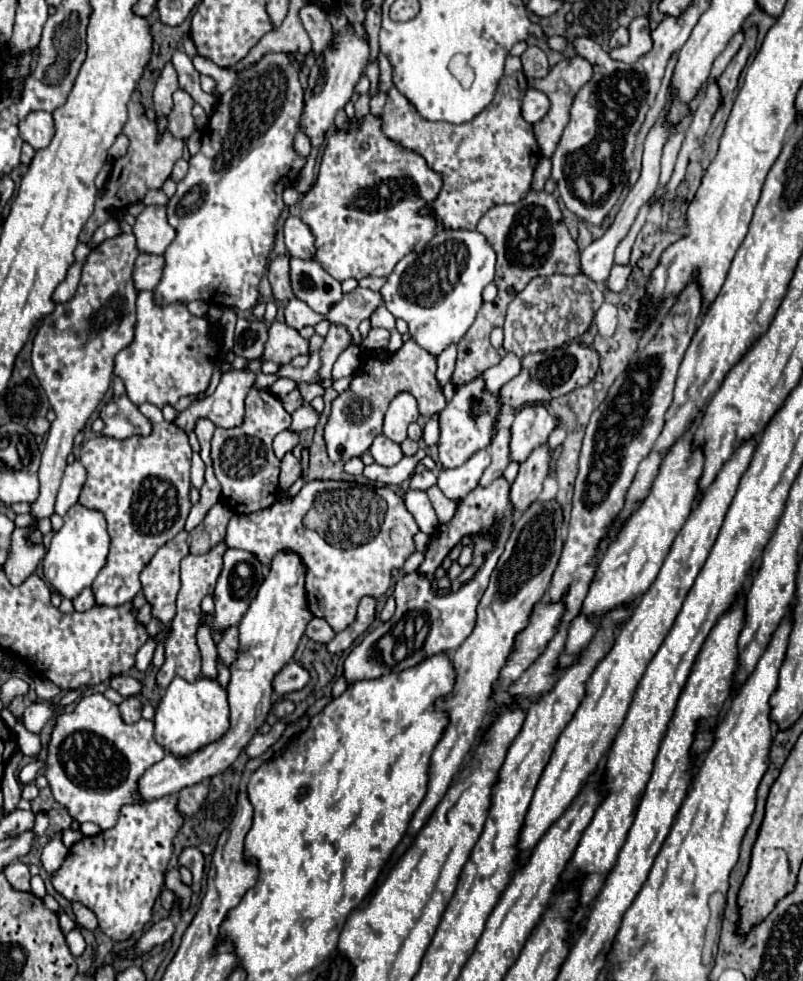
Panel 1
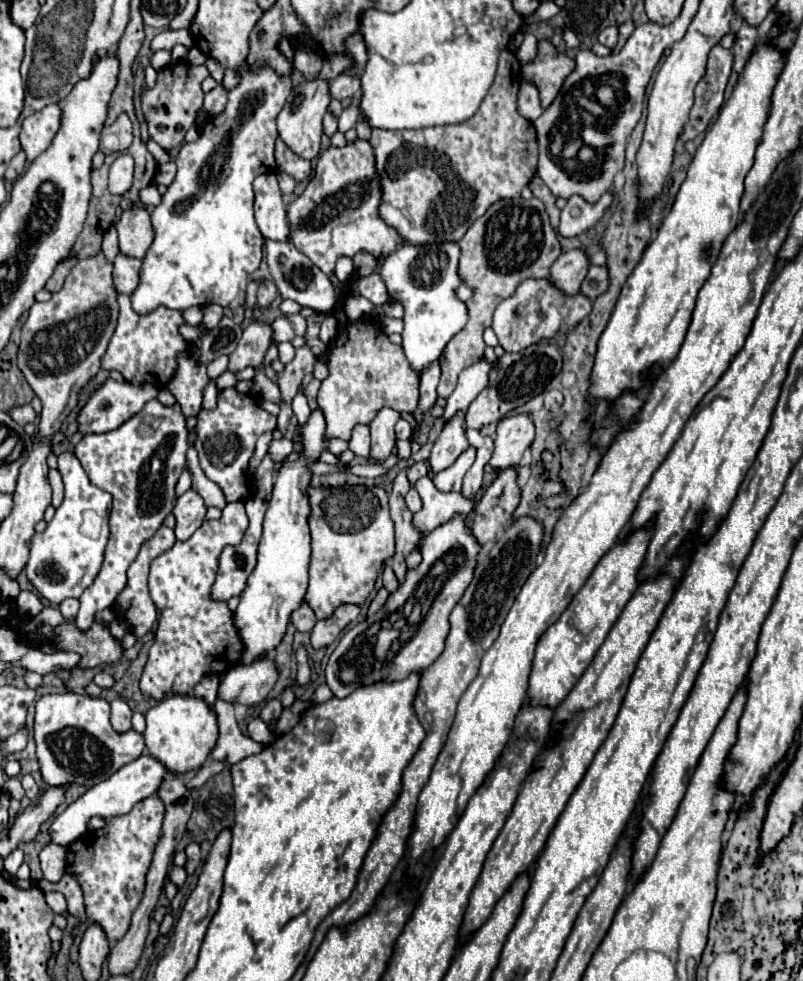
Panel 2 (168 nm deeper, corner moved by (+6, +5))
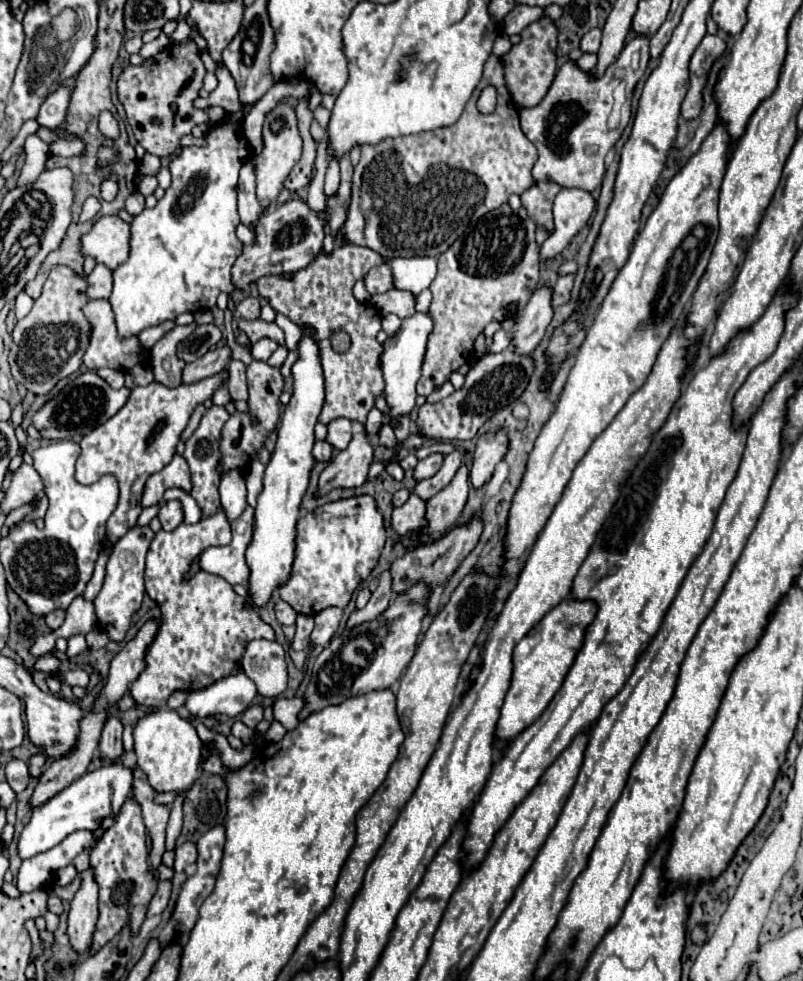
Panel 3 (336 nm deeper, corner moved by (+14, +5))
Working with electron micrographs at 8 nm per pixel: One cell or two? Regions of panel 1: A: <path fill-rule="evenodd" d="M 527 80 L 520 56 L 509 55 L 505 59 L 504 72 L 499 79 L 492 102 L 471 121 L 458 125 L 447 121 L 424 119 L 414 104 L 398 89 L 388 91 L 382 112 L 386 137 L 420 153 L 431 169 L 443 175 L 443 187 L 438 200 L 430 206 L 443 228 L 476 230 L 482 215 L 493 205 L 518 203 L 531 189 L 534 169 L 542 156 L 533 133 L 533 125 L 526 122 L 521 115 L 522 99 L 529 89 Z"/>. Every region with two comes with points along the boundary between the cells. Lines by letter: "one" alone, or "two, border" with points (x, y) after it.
A: one

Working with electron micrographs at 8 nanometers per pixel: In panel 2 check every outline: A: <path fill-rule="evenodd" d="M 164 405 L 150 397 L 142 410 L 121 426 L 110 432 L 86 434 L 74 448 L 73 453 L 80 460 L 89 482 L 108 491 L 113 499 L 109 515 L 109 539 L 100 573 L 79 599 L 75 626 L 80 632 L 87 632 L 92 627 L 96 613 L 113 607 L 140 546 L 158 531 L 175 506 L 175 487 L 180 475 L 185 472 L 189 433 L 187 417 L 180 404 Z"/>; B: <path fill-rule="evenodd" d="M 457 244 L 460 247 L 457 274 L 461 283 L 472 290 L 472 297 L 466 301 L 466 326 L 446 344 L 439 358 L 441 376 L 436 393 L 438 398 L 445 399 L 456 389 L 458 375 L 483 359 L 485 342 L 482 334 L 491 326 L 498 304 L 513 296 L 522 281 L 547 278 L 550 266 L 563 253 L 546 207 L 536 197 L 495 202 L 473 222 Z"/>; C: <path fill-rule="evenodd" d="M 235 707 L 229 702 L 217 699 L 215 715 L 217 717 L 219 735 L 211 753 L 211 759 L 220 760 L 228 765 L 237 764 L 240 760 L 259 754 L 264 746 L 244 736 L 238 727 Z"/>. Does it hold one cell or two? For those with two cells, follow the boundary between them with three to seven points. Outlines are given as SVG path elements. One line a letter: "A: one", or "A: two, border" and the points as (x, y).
A: one
B: one
C: one

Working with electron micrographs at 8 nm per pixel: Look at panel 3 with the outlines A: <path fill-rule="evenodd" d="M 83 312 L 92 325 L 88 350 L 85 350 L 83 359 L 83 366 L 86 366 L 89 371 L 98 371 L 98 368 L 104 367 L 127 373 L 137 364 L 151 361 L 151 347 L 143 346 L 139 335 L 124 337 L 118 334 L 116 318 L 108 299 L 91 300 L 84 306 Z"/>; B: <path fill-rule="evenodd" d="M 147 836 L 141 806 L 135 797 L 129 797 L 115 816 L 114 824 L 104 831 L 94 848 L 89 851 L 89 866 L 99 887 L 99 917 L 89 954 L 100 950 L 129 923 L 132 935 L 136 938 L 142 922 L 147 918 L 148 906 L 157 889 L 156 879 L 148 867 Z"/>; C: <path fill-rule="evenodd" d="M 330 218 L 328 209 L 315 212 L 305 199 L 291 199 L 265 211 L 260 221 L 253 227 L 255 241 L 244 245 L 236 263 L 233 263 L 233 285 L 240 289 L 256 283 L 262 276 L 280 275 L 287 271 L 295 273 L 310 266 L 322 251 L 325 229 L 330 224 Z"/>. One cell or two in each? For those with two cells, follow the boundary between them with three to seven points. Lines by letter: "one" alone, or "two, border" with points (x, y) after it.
A: one
B: one
C: one

